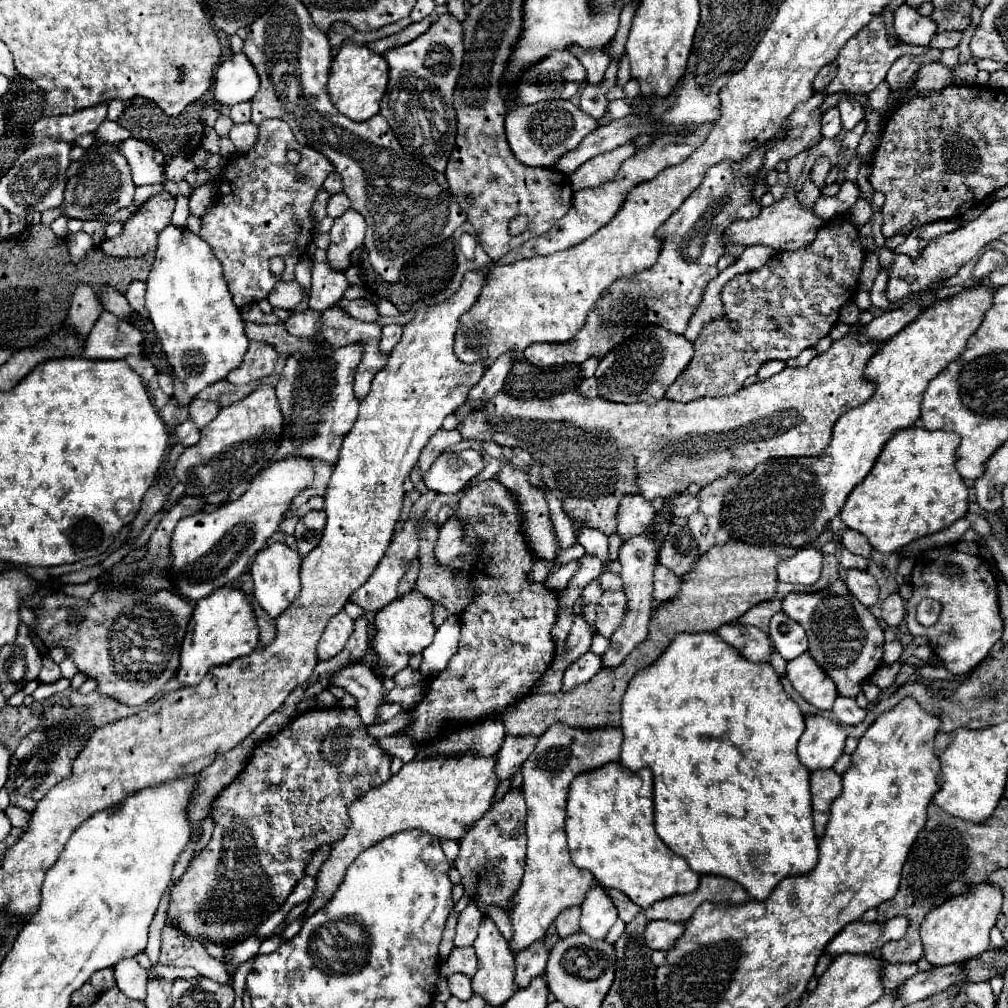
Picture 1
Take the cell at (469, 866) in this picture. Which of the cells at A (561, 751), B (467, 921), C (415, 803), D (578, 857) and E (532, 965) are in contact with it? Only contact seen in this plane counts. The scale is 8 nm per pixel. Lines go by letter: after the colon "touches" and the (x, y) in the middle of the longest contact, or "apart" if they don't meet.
A: touches (526, 846)
B: touches (477, 905)
C: touches (473, 824)
D: apart
E: apart

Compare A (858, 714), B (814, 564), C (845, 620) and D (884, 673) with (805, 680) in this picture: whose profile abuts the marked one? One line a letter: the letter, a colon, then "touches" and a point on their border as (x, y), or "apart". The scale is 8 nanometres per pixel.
A: touches (833, 703)
B: apart
C: touches (823, 671)
D: apart

